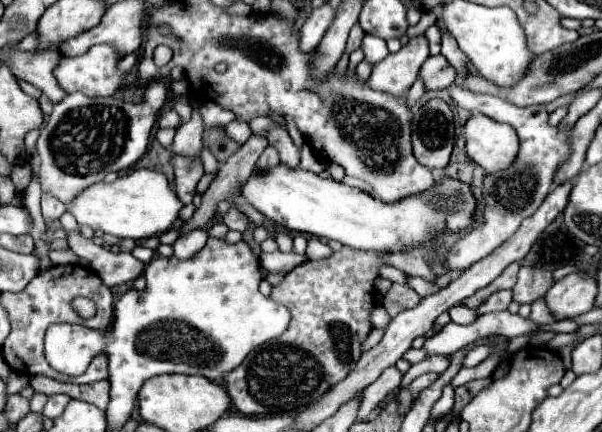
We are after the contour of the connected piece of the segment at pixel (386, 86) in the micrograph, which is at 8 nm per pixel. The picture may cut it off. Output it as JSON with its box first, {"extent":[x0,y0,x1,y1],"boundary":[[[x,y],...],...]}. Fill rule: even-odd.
{"extent":[368,38,430,98],"boundary":[[[410,38],[410,42],[402,46],[396,54],[388,54],[382,62],[374,64],[368,86],[376,92],[386,92],[400,98],[406,96],[406,92],[418,78],[420,66],[428,56],[430,54],[426,38]]]}

